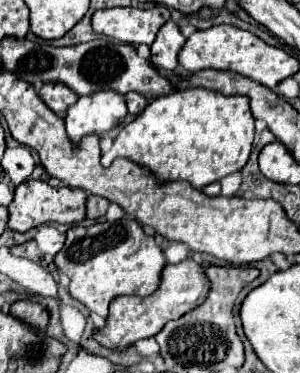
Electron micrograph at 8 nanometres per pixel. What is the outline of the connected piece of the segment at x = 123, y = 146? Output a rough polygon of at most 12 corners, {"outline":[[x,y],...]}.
{"outline":[[162,94],[102,164],[128,158],[194,188],[240,172],[248,98]]}

